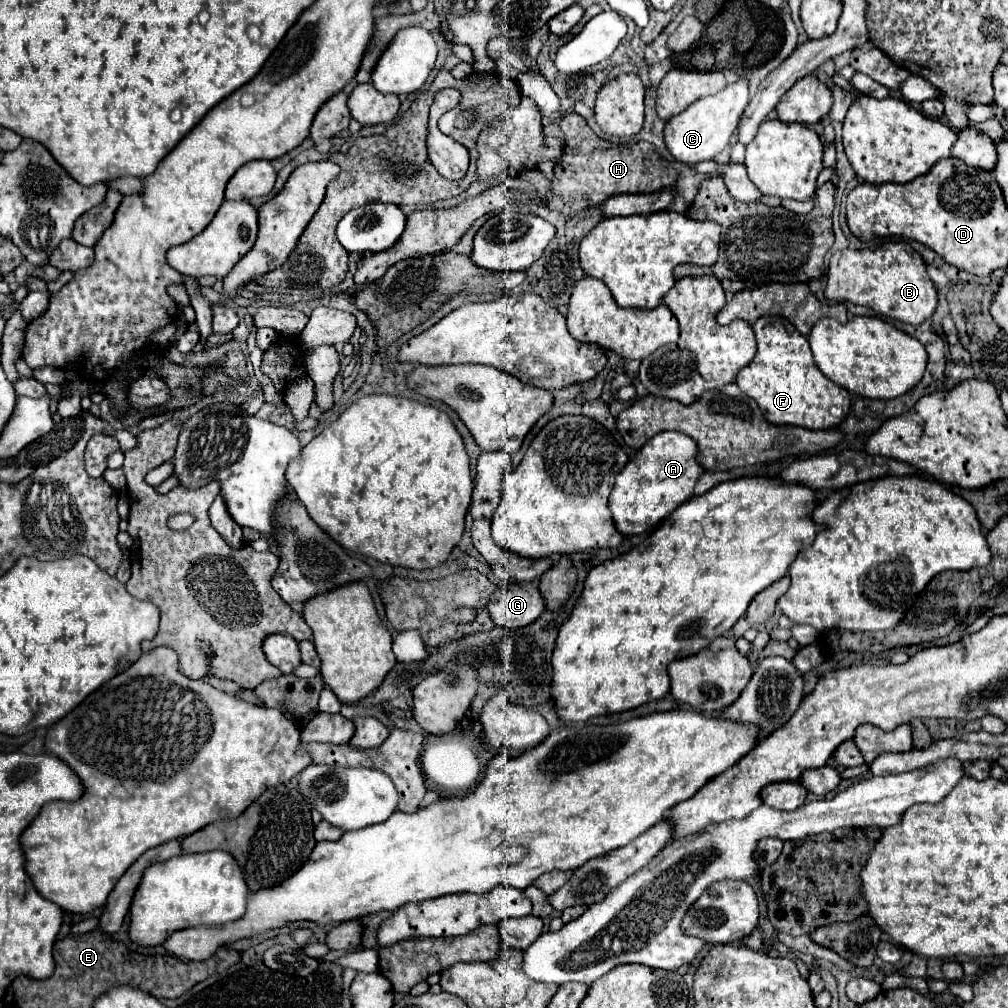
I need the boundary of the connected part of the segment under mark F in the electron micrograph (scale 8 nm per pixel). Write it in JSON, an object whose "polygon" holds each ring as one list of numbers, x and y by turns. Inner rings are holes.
{"polygon":[[781,316,759,318,753,324,753,332,757,336,757,354,755,354,755,360,747,368,743,368,743,372,739,372,737,386,759,404,763,416,771,424,793,424,793,426,801,426,807,430,827,430,827,428,838,426,844,420,845,413,841,418,836,417,832,407,842,409,843,406,851,407,850,394,845,388,837,386,827,376,823,376,823,372,817,368,817,364,813,360,813,352,809,348,807,338,801,332,797,332,797,328,789,320,783,320]]}

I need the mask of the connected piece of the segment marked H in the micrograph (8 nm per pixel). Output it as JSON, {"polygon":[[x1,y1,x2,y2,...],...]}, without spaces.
{"polygon":[[567,114,561,120,565,138,563,160,555,166,551,188,545,196,549,210,563,214,581,212,585,208,601,206,601,202,615,194,653,194,663,188,673,188,677,170,673,170,649,142,619,146,599,138,579,114]]}

